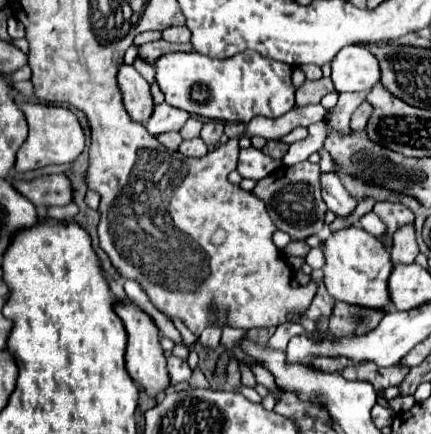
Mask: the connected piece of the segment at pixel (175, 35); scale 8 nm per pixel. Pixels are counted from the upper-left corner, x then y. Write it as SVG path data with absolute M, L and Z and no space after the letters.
M180 25L180 27L168 27L162 31L162 39L166 41L172 41L172 43L188 43L192 37L190 29L186 25Z

